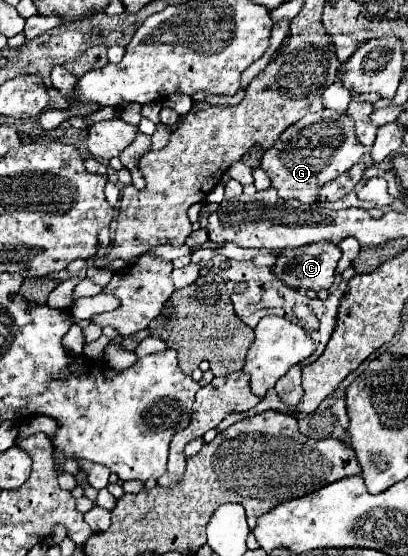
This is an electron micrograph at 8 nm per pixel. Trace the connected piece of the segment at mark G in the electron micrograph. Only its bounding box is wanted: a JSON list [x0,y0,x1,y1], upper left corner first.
[262,109,366,205]

